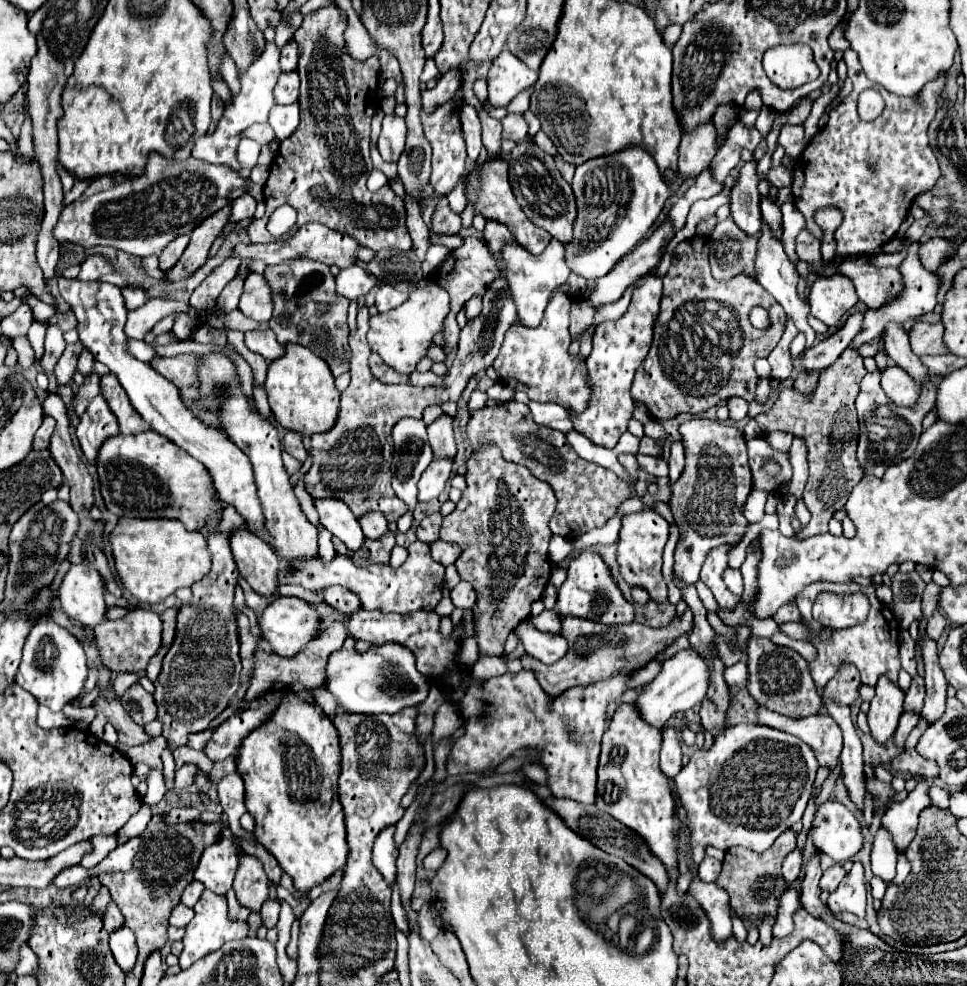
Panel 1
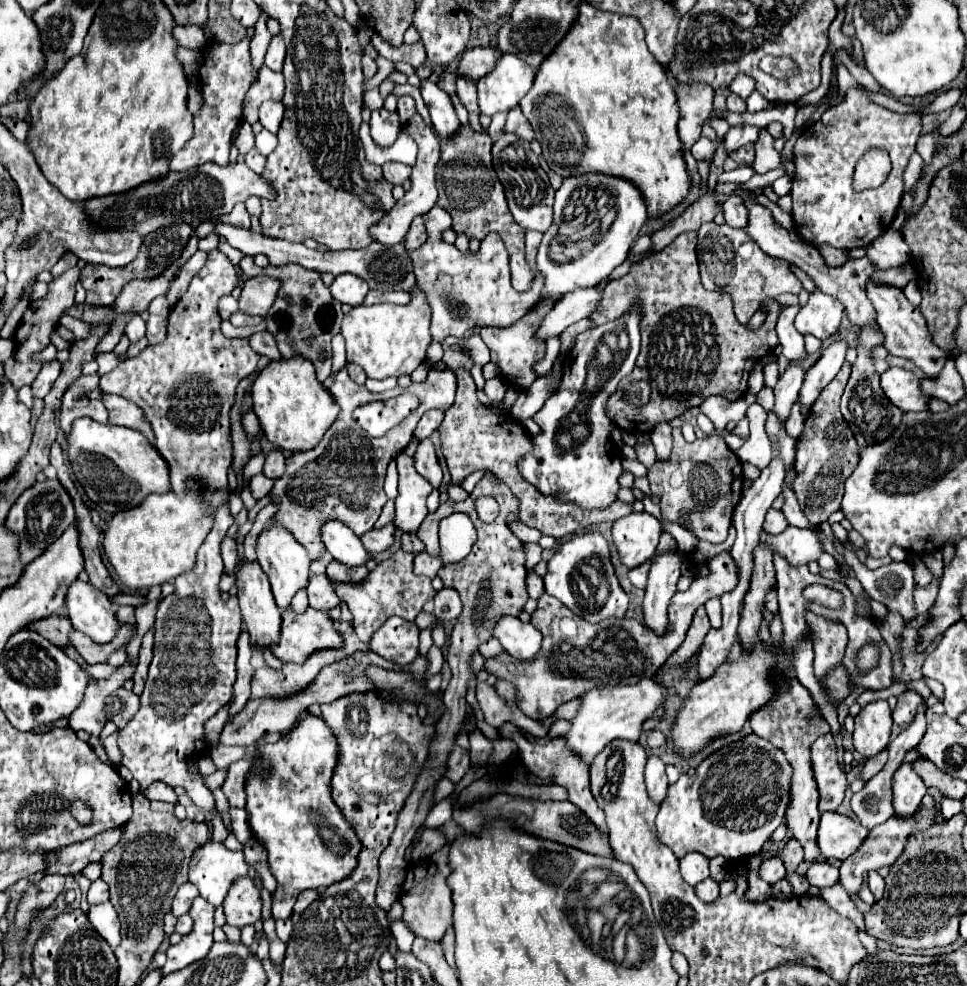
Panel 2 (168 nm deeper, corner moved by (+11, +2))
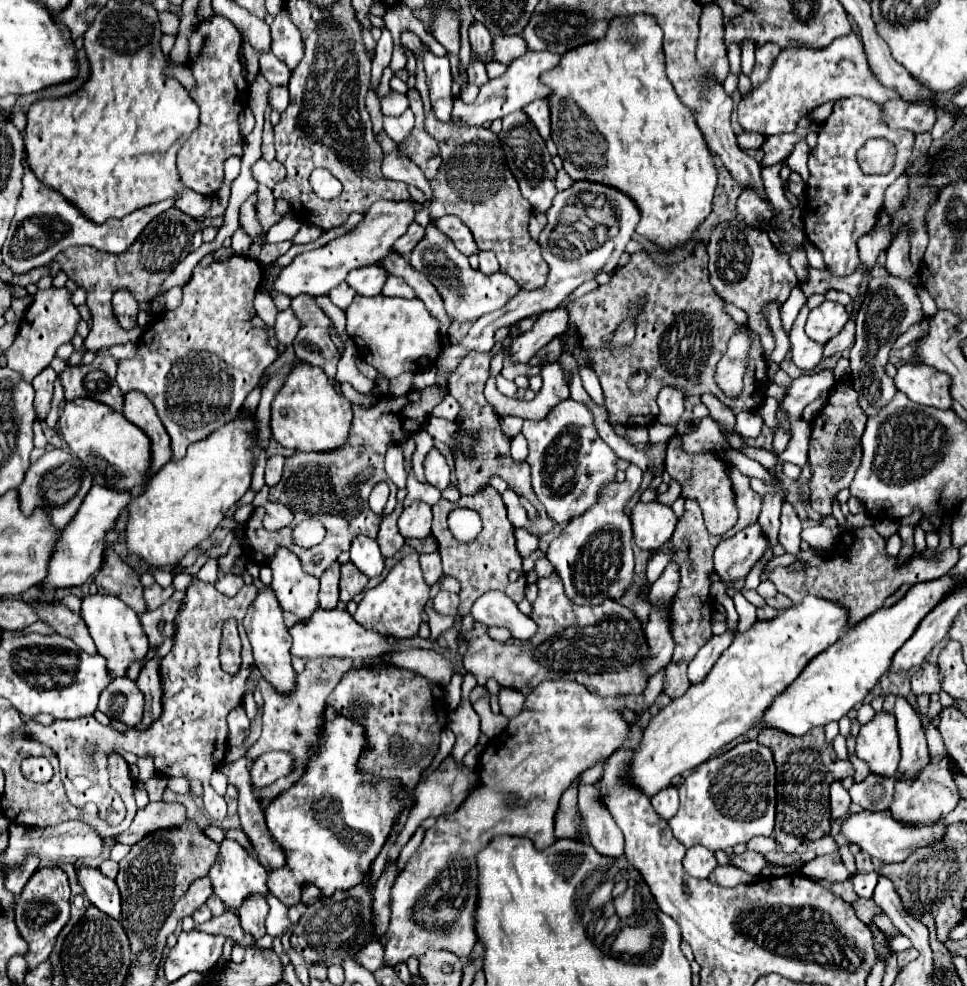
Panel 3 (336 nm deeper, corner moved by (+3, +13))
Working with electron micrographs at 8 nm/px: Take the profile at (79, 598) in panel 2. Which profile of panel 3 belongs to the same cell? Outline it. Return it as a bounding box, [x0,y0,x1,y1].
[80,594,148,676]

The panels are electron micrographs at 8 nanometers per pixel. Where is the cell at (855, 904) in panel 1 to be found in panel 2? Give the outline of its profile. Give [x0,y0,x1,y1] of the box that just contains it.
[840,803,938,893]

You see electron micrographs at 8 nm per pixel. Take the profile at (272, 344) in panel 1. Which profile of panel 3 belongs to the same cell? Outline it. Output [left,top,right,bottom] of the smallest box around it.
[274,308,300,346]

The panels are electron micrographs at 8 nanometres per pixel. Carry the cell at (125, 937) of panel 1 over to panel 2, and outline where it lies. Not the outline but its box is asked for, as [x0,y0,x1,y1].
[88,901,120,949]

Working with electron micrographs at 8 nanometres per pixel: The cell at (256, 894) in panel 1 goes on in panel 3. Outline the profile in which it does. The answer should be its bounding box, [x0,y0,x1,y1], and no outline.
[238,894,268,938]

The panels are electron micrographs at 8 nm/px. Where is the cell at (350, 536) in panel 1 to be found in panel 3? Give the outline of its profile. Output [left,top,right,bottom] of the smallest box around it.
[350,536,384,578]

